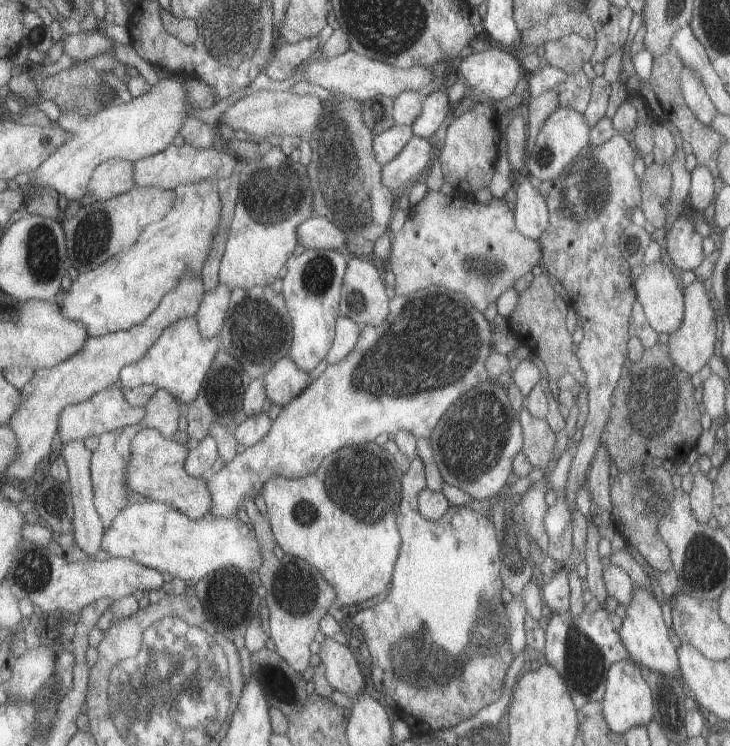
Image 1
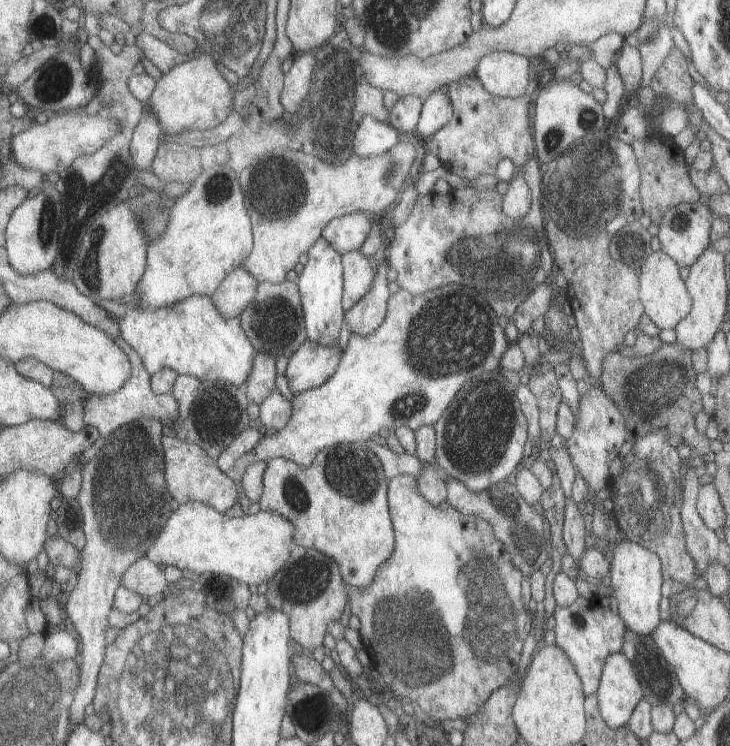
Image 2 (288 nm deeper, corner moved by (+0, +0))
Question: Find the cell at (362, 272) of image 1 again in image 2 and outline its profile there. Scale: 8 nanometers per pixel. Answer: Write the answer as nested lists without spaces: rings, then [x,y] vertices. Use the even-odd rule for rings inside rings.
[[[359,250],[343,254],[343,312],[365,298],[373,278],[375,270]]]

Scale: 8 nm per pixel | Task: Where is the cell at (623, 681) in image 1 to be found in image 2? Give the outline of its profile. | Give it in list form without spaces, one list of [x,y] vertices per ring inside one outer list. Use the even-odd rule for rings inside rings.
[[[623,652],[609,654],[603,664],[599,690],[595,694],[603,722],[611,730],[629,724],[631,714],[639,706],[641,698],[643,688],[631,662],[625,658]]]

